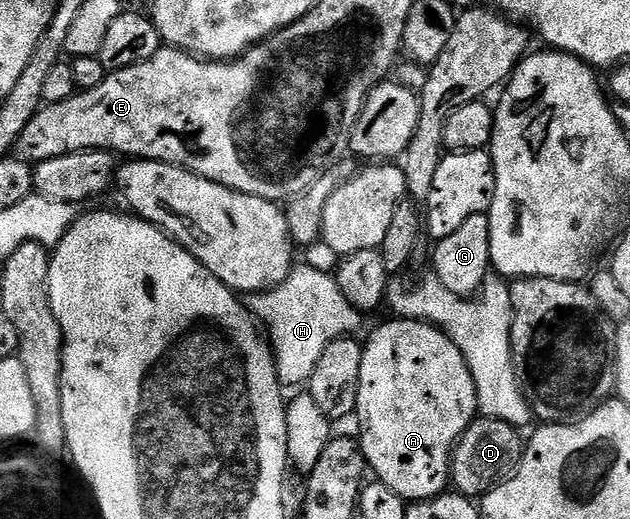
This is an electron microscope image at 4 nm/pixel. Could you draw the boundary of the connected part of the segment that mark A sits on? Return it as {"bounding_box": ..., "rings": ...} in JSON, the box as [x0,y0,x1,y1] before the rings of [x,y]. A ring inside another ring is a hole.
{"bounding_box":[355,318,478,500],"rings":[[[397,318],[393,322],[385,322],[378,330],[373,330],[369,334],[369,339],[364,339],[361,348],[361,363],[359,364],[359,392],[357,393],[357,408],[355,419],[361,425],[359,441],[361,451],[365,457],[368,469],[375,473],[376,481],[387,484],[399,496],[406,500],[420,500],[423,498],[436,498],[437,495],[446,493],[449,481],[449,460],[451,451],[457,445],[458,438],[473,423],[474,418],[478,417],[477,393],[475,392],[475,382],[471,372],[467,368],[467,362],[463,360],[463,354],[459,348],[436,326],[429,325],[428,322],[413,322],[409,318]]]}

